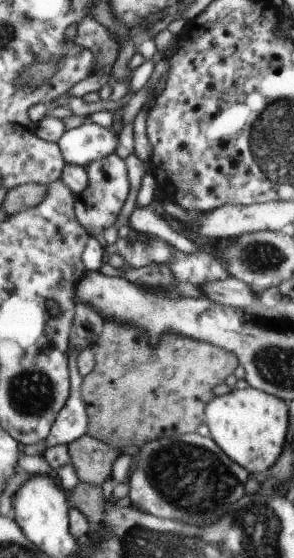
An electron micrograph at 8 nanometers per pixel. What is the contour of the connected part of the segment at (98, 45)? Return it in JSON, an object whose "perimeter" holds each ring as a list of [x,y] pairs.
{"perimeter":[[[92,16],[86,17],[84,21],[77,24],[73,41],[80,47],[86,47],[92,51],[95,61],[94,70],[114,64],[121,52],[121,46],[118,45],[116,37],[112,37],[110,30]]]}

